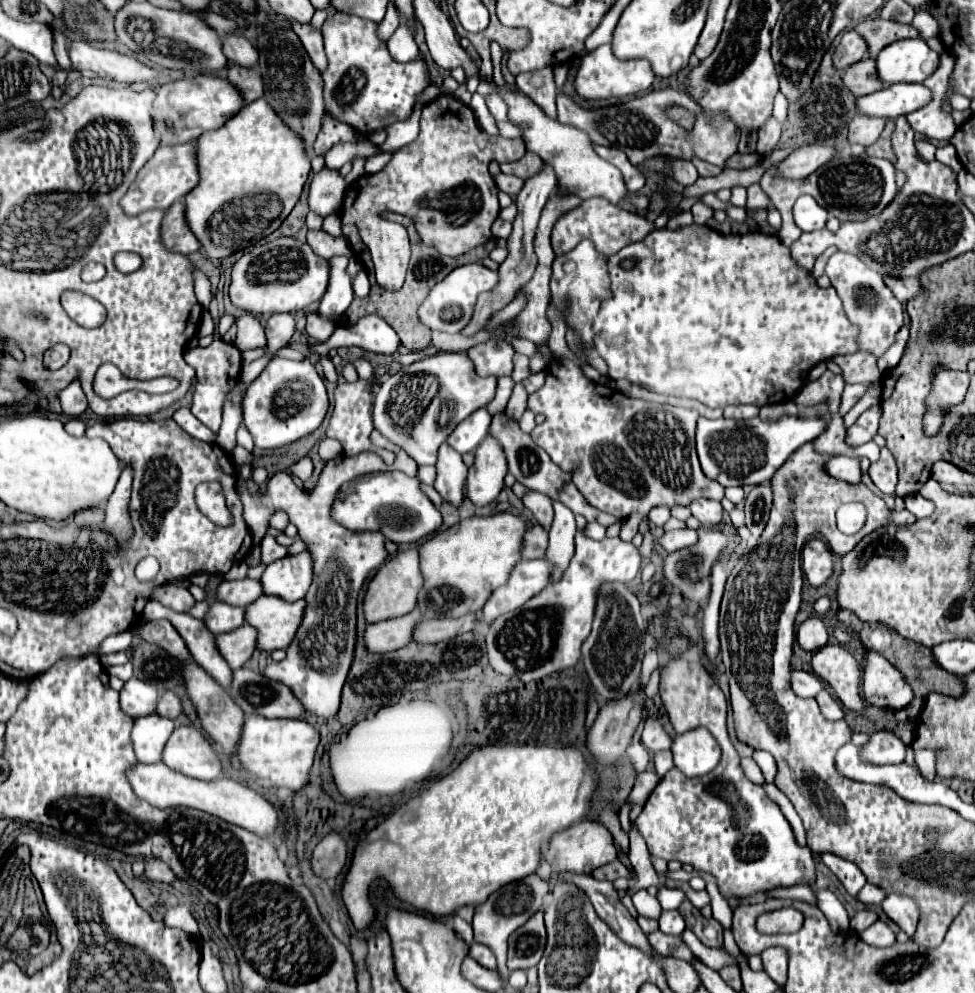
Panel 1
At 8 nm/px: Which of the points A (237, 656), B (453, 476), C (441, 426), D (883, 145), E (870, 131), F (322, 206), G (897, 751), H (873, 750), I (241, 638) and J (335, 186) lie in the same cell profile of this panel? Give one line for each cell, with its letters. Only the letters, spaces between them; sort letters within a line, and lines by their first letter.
A I
B
C
D
E
F J
G H

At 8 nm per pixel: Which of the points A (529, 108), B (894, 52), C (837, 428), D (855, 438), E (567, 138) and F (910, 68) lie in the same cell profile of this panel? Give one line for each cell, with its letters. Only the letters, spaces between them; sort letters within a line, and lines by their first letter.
A E
B F
C
D

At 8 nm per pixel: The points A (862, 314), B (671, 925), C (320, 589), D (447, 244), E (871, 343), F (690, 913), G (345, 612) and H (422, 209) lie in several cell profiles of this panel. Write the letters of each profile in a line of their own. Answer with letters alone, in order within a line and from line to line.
A E
B
C G
D H
F

